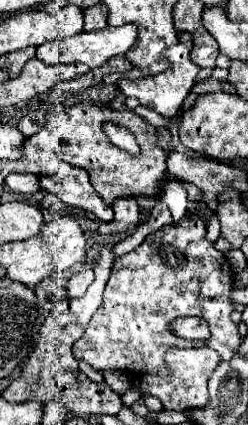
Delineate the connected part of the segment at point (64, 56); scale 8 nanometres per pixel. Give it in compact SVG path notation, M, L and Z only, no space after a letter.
M125 24L119 28L107 26L103 30L93 30L93 32L81 32L73 38L65 38L65 40L53 40L53 42L45 42L41 46L37 46L37 58L43 60L45 64L87 64L91 70L103 66L109 58L125 54L135 42L137 42L137 26L135 24Z

